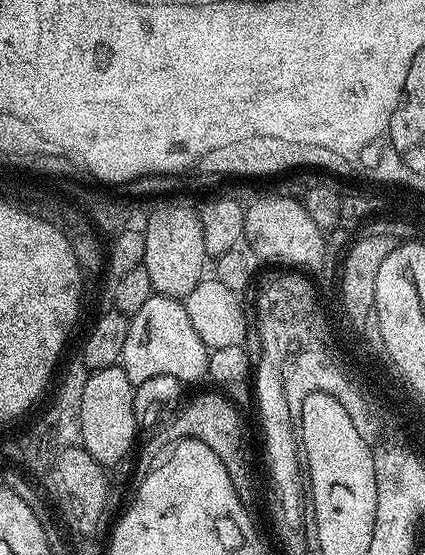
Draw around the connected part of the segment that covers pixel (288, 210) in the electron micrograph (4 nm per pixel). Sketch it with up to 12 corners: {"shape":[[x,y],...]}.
{"shape":[[302,199],[246,205],[260,261],[315,264],[319,227]]}

